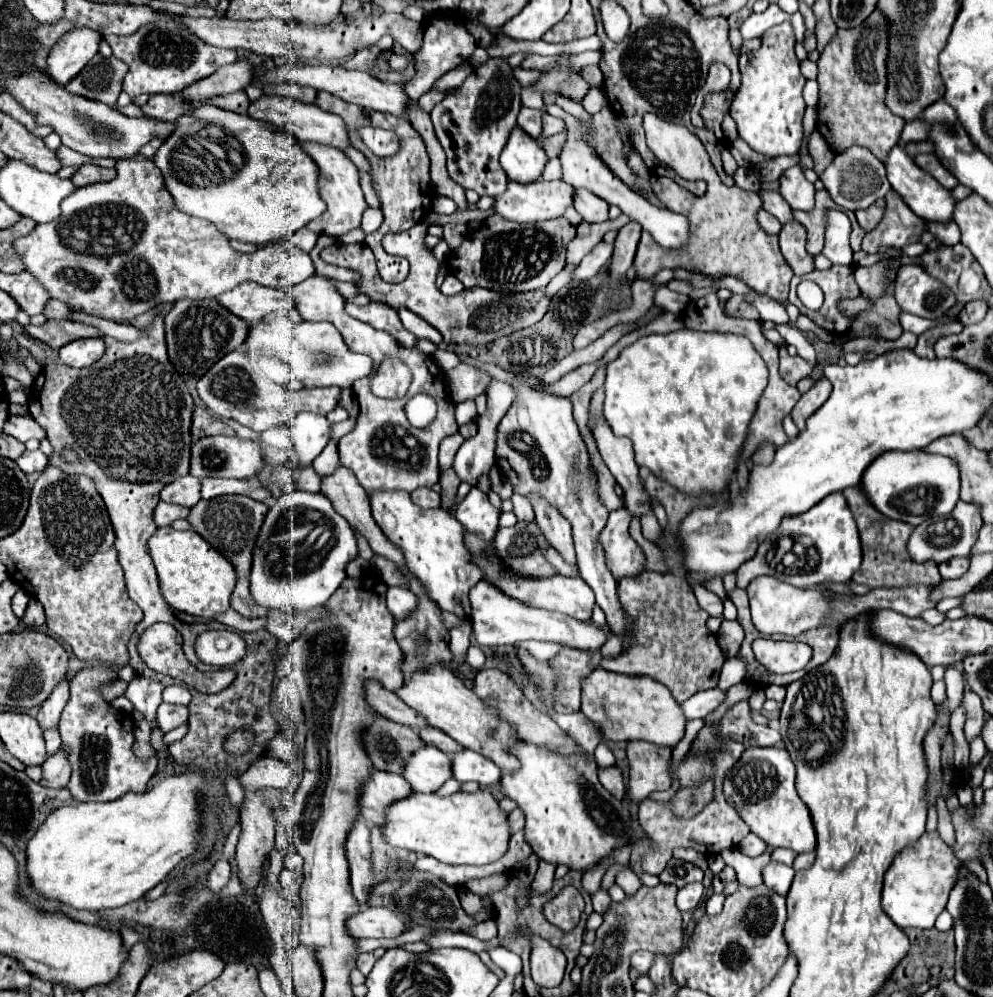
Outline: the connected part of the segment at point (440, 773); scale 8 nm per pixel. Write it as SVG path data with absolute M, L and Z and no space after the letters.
M421 746L403 766L403 778L415 792L437 792L451 778L449 754L435 746Z

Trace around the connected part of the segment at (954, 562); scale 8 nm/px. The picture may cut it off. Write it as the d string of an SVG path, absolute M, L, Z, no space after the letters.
M951 558L939 564L939 572L943 578L961 578L969 570L969 558Z

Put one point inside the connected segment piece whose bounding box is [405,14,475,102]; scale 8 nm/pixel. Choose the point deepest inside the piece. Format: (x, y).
(439, 54)

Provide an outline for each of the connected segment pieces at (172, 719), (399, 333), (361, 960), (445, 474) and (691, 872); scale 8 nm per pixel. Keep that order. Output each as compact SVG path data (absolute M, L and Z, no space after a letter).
M161 704L157 708L157 724L161 732L169 732L181 724L187 724L189 708L187 706L175 706L175 704Z
M347 302L345 312L351 314L353 318L361 320L361 322L371 324L377 330L389 332L391 336L395 336L407 348L415 346L415 342L417 342L417 338L403 328L403 324L401 324L401 320L397 316L397 310L391 308L391 306L385 306L383 302L371 302L367 306L357 306L357 304Z
M377 948L377 950L367 952L367 954L359 954L359 958L357 958L357 968L359 968L363 974L369 974L371 968L373 968L373 964L375 964L383 954L385 954L383 948Z
M445 468L441 470L441 480L439 480L441 488L443 488L443 496L441 496L441 508L449 508L455 500L455 492L457 492L457 486L461 484L457 472L453 468Z
M671 858L665 866L665 870L659 874L659 880L665 884L675 884L677 888L683 888L689 882L701 882L703 880L703 870L697 868L691 862Z

